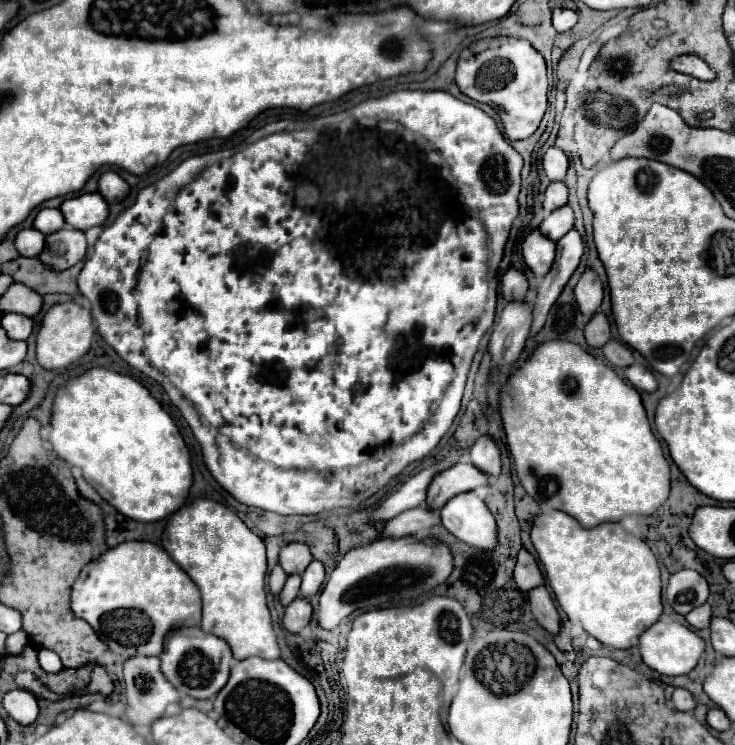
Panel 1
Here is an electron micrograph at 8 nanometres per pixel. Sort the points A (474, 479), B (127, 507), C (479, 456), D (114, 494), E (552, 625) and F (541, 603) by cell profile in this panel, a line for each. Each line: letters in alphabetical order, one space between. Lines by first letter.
A
B D
C
E F

